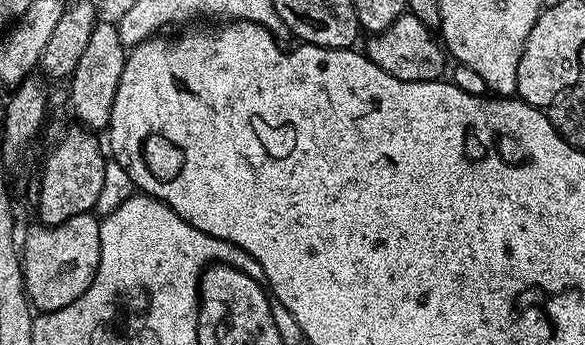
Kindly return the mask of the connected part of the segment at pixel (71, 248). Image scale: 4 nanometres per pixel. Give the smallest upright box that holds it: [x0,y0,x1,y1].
[21,213,101,313]

